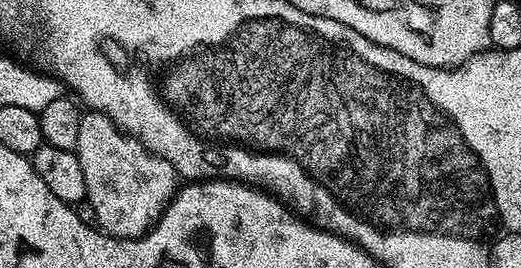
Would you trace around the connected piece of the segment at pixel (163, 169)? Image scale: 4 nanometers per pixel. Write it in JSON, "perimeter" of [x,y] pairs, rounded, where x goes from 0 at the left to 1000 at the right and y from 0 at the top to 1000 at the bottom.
{"perimeter":[[[190,410],[161,422],[142,567],[163,653],[163,750],[186,791],[188,854],[217,888],[261,892],[284,873],[340,720],[332,612],[282,560]]]}

